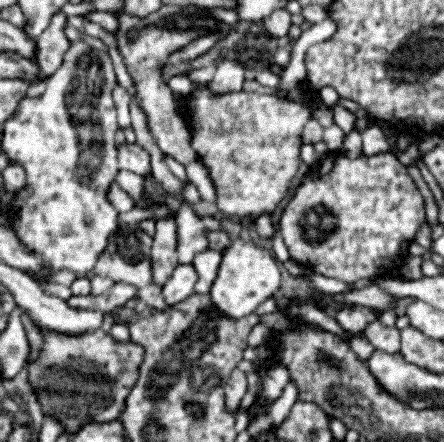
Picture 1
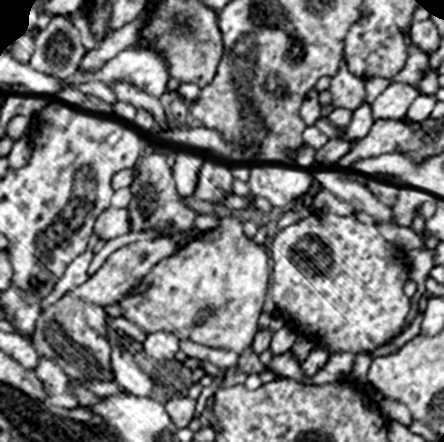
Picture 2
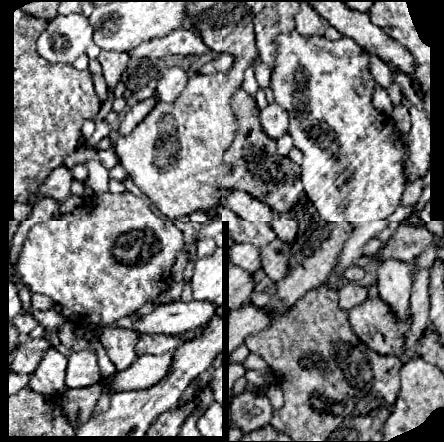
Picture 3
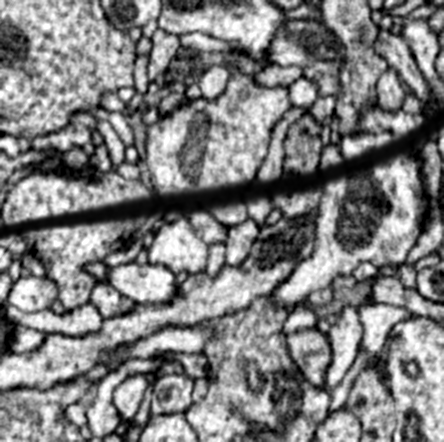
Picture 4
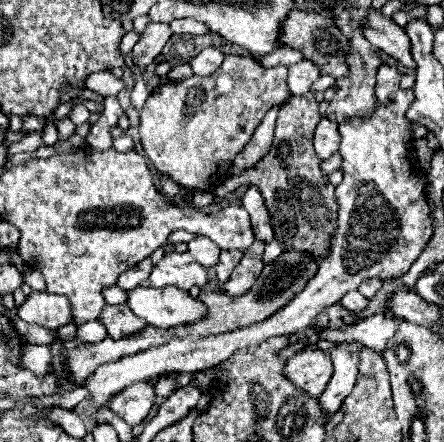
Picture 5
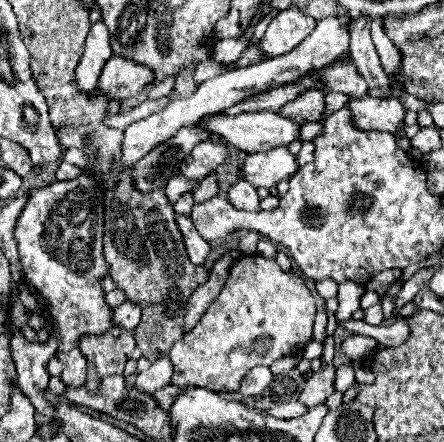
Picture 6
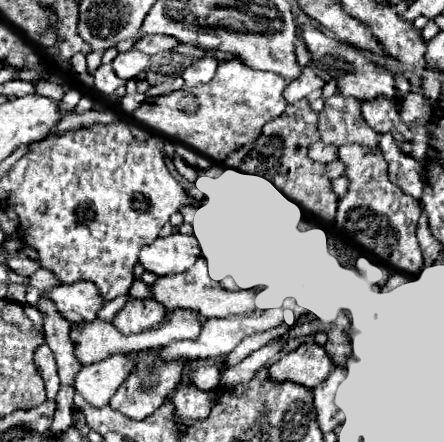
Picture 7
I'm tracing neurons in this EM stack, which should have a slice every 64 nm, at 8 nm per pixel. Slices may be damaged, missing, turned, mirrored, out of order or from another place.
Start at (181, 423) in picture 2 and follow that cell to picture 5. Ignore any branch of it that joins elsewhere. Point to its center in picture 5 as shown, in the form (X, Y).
(153, 41)

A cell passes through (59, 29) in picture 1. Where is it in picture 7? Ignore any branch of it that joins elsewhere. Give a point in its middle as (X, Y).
(381, 114)

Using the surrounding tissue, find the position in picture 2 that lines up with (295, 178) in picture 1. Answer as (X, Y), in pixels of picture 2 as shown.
(269, 281)

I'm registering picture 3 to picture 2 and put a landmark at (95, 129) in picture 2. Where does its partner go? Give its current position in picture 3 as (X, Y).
(351, 174)

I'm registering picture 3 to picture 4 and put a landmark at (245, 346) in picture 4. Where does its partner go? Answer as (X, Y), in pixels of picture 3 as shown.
(304, 344)

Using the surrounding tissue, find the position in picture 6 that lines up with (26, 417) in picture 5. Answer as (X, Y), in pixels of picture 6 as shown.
(393, 3)

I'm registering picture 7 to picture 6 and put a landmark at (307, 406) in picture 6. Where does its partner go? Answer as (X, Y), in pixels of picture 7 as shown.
(146, 47)

